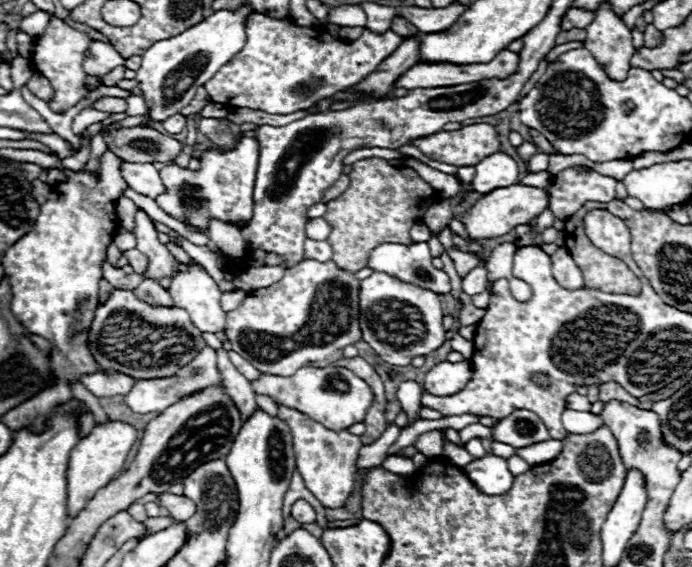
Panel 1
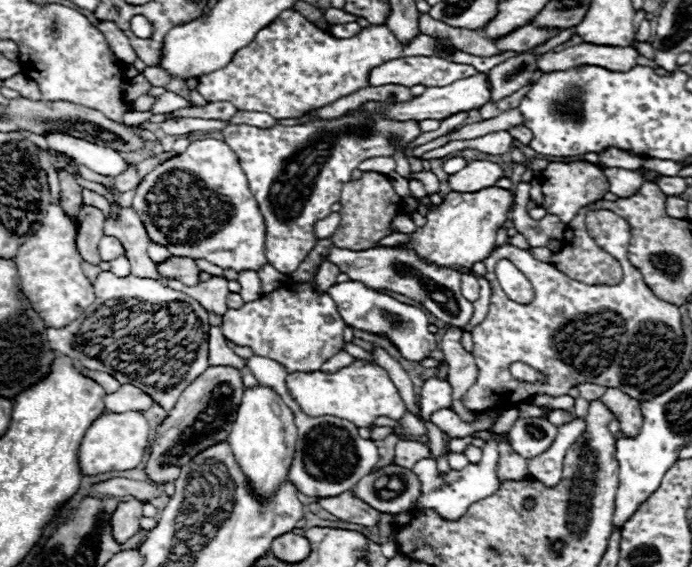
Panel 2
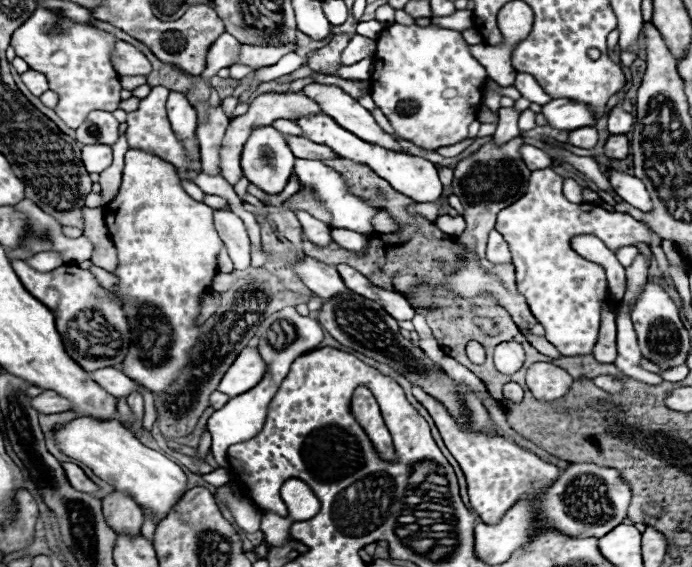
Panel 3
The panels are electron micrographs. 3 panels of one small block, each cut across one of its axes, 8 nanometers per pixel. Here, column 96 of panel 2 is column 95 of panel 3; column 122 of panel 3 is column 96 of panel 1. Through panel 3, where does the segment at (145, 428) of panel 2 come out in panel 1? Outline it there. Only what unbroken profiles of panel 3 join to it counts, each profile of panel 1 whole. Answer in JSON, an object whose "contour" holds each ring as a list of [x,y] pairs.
{"contour":[[[110,422],[110,424],[98,424],[88,438],[82,438],[70,454],[70,462],[68,462],[68,516],[74,518],[78,516],[78,512],[88,504],[88,500],[94,498],[94,494],[98,492],[98,488],[104,488],[106,484],[110,484],[110,480],[114,480],[122,470],[124,470],[124,462],[126,456],[132,448],[132,444],[136,442],[136,430],[130,424],[122,424],[122,422]]]}

